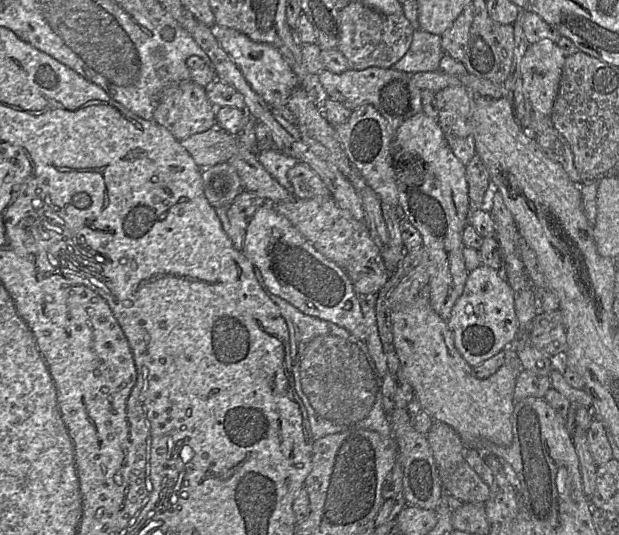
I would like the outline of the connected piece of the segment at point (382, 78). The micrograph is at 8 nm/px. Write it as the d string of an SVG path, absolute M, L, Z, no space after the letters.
M368 67L363 70L351 70L350 69L343 73L333 73L333 72L330 72L328 69L323 69L317 75L318 75L319 82L321 83L322 87L324 88L328 98L342 103L346 108L350 109L351 111L355 110L356 108L358 108L359 106L364 105L364 104L373 105L377 109L377 111L386 120L386 122L388 124L388 131L392 135L392 142L393 142L393 138L394 138L398 128L402 125L402 123L422 111L422 101L421 101L421 91L422 90L414 85L414 83L411 80L411 74L406 73L404 71L398 71L394 68Z

